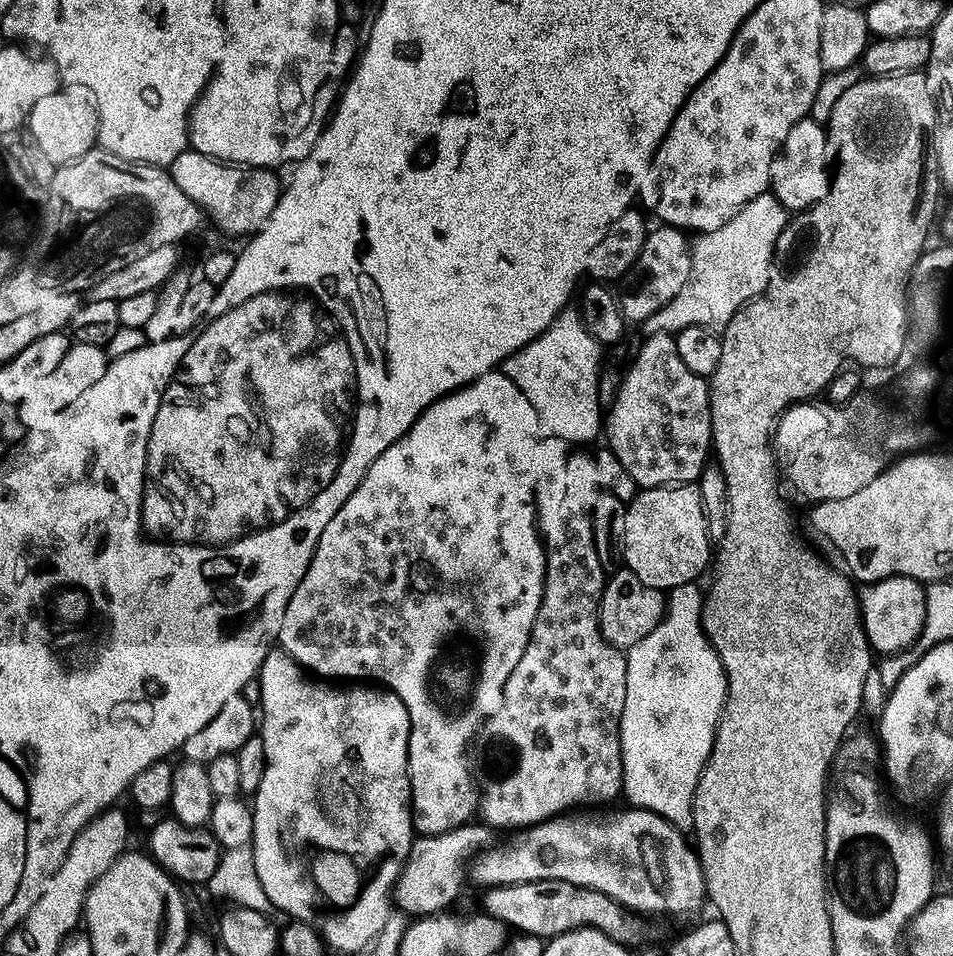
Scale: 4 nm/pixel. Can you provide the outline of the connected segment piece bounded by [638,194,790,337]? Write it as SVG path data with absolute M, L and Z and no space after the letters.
M765 194L746 202L746 206L742 206L742 210L738 210L726 226L699 233L690 244L692 269L685 285L666 306L639 323L639 333L643 337L660 332L675 334L686 326L723 329L743 304L750 303L766 290L772 273L772 257L776 255L776 243L789 219L788 209L780 205L778 198Z

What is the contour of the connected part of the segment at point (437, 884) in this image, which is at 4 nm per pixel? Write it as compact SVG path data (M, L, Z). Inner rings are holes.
M469 822L459 824L449 832L437 836L417 835L412 841L412 849L408 851L400 877L396 879L395 907L412 918L430 916L451 909L451 904L455 902L456 895L464 884L464 876L466 880L466 869L470 861L493 843L492 832L493 829L483 822Z

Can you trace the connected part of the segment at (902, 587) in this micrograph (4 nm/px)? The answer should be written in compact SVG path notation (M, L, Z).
M890 576L884 580L876 581L867 587L865 598L861 599L861 620L864 623L864 632L867 634L868 643L881 655L893 655L905 651L911 643L914 644L920 635L920 630L925 620L925 594L923 583L908 576Z

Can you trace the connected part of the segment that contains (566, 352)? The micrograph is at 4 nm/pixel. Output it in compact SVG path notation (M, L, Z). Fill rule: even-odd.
M569 306L559 312L550 326L538 338L522 346L504 359L502 370L512 379L514 386L530 398L530 406L540 419L540 427L554 438L567 441L569 445L584 444L599 437L602 432L602 409L598 398L598 378L602 363L602 345L586 330L579 307Z

